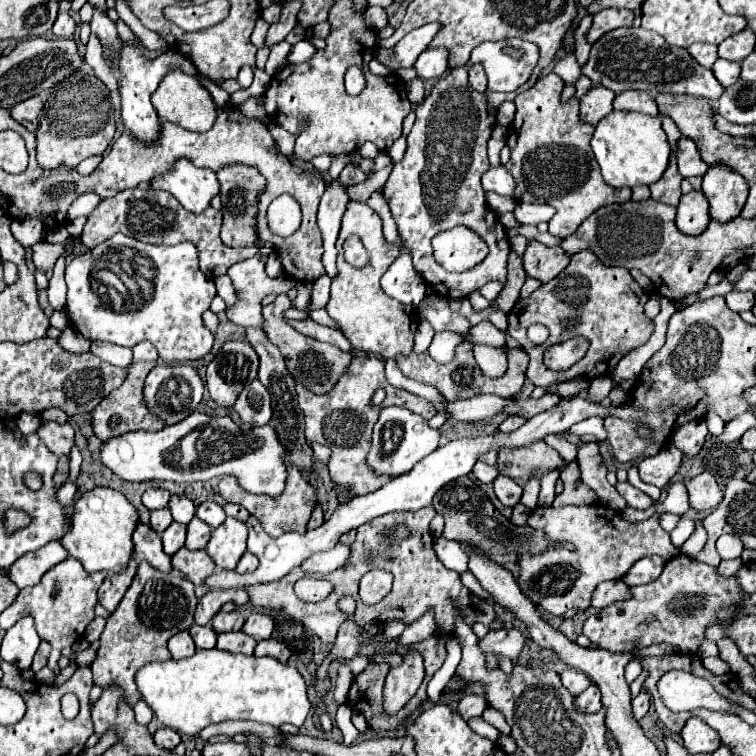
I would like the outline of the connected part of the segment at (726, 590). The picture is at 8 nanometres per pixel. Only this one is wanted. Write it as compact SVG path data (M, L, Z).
M687 555L667 561L659 579L631 587L631 595L629 601L613 603L585 621L583 633L601 649L633 651L635 647L645 649L653 643L671 643L679 651L697 653L703 641L703 627L717 621L715 611L741 599L733 577L721 577L715 567Z

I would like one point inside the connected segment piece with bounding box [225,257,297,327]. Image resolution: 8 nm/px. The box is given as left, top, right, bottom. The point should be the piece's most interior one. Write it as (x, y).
(251, 282)

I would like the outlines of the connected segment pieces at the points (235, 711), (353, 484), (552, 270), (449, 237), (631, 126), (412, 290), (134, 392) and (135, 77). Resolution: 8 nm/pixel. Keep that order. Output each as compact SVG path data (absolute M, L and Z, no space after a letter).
M219 649L197 651L187 659L153 661L135 673L141 699L151 707L165 727L197 735L213 723L229 719L251 719L269 725L303 725L311 711L307 685L295 667L271 657L247 657Z
M359 357L353 359L347 375L339 379L335 389L327 395L311 395L311 391L297 387L299 395L299 407L305 413L305 437L307 441L317 441L321 445L327 445L331 449L329 457L329 473L335 483L349 483L349 487L357 493L371 493L381 489L387 481L391 481L389 475L377 475L367 465L367 453L371 449L371 431L377 423L377 407L371 405L371 397L377 389L385 389L385 405L401 405L409 411L415 411L423 415L425 419L431 419L437 415L437 409L427 399L421 399L405 389L397 389L387 383L385 379L385 363L379 357Z
M531 241L523 255L523 265L529 277L547 283L569 265L569 255L565 251L559 251L559 247L547 247Z
M453 227L451 231L438 233L431 244L435 260L447 271L469 271L489 253L479 235L467 227Z
M611 111L595 125L591 149L601 167L603 179L611 187L651 185L661 179L669 163L669 143L661 127L661 117L651 117L635 111Z
M399 255L395 263L385 271L383 291L405 305L417 307L421 303L421 299L427 295L427 285L413 269L411 255Z
M137 361L133 365L129 365L127 369L127 379L121 383L121 387L117 387L113 393L109 393L93 411L91 411L91 427L93 433L103 441L109 439L111 435L123 435L127 431L159 431L163 429L163 421L151 413L147 409L147 403L143 399L143 381L147 377L147 373L153 369L153 365L157 365L155 361Z
M123 43L123 55L121 55L121 61L119 61L119 93L121 93L121 105L123 105L123 111L121 111L121 119L125 123L125 129L139 141L143 143L153 143L157 137L159 137L159 117L157 117L157 111L155 107L151 105L151 95L153 91L159 87L161 79L169 73L170 69L180 69L184 73L191 75L198 79L200 83L207 87L207 91L211 94L213 100L218 107L225 107L231 105L231 99L229 99L229 93L219 89L217 85L209 80L200 80L198 77L198 71L193 63L185 57L183 54L178 53L165 53L163 57L157 57L155 61L147 61L143 57L143 45L127 45Z

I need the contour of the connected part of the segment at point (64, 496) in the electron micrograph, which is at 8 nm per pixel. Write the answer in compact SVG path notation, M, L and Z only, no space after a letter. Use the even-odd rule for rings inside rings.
M65 483L61 489L57 489L57 499L59 499L59 503L63 503L63 507L67 507L73 501L75 493L77 493L77 489L71 489L71 483Z

